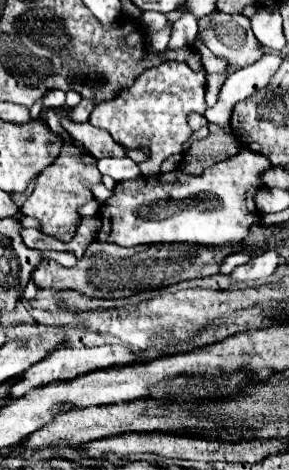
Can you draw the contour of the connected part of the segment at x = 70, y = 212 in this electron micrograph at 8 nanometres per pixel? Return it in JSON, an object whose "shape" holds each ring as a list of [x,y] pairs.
{"shape":[[[47,109],[47,125],[51,127],[51,131],[55,131],[55,133],[65,137],[63,151],[61,151],[61,155],[55,159],[55,163],[51,167],[47,167],[43,173],[39,173],[33,193],[23,203],[21,211],[23,211],[23,215],[39,219],[41,231],[45,235],[53,235],[53,237],[57,237],[61,241],[71,241],[71,237],[75,235],[75,227],[79,223],[77,209],[81,203],[87,203],[87,201],[93,199],[91,187],[101,183],[101,173],[99,173],[97,165],[95,165],[97,161],[83,147],[75,145],[71,141],[71,137],[61,129],[61,123],[59,123],[61,117],[65,117],[65,115],[57,115],[51,109]]]}

